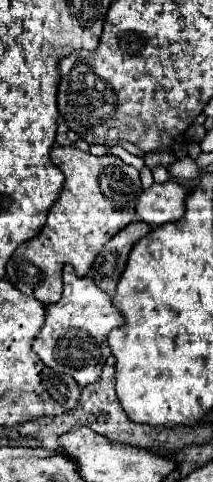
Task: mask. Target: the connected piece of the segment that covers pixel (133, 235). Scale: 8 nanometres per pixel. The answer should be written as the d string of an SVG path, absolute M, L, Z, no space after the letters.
M131 222L127 228L123 228L121 232L117 232L99 252L99 256L95 258L91 270L89 270L89 278L107 294L113 296L115 286L119 282L121 272L125 270L127 264L127 256L133 248L133 244L143 238L147 232L151 232L151 226L145 222Z

